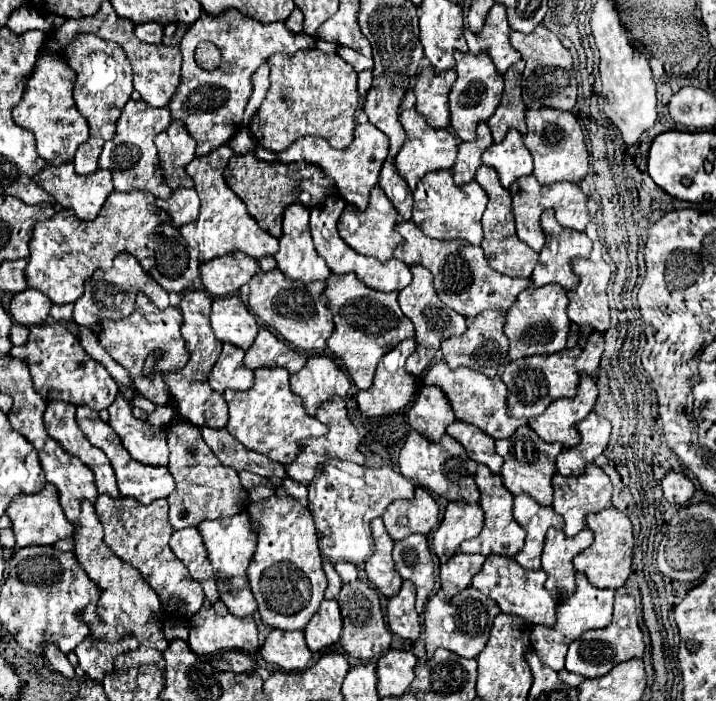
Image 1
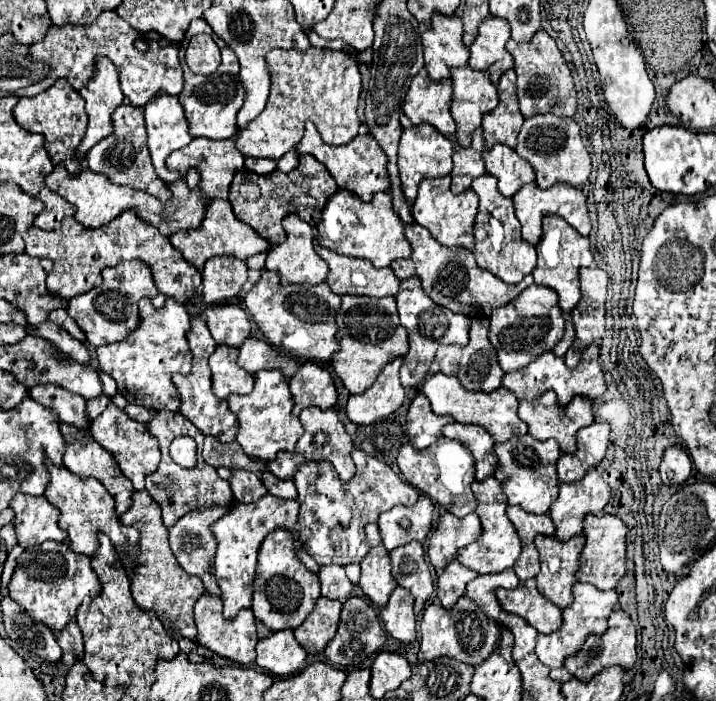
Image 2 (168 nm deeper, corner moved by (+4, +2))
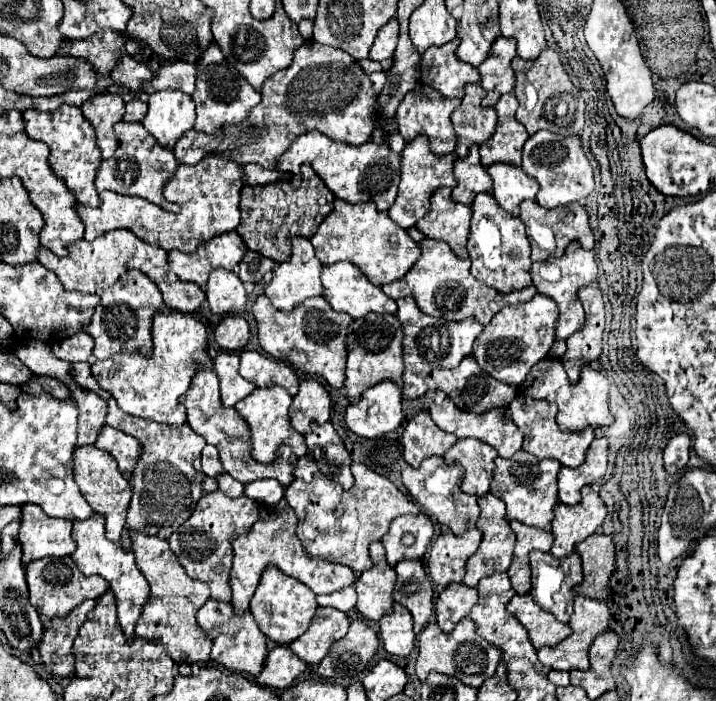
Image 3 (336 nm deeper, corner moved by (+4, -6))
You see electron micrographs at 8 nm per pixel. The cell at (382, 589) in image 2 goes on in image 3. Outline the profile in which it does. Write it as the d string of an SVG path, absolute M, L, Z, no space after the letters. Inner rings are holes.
M377 541L371 545L371 557L373 557L373 567L365 573L355 583L357 591L357 611L369 619L369 621L379 621L391 607L393 607L393 587L397 573L389 563L385 561L385 549Z

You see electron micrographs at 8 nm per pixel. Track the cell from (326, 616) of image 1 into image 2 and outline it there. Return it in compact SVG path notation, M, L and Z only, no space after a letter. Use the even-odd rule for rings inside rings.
M321 597L315 603L315 609L307 615L307 619L295 629L295 639L309 653L323 651L337 631L339 613L341 613L339 601Z

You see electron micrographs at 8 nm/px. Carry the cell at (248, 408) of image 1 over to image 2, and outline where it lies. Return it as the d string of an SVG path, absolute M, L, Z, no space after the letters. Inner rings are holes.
M259 371L255 373L255 387L247 395L229 395L229 409L237 415L239 431L237 443L251 457L261 461L273 461L279 451L293 451L297 439L303 435L299 417L293 417L293 399L289 381L281 371Z

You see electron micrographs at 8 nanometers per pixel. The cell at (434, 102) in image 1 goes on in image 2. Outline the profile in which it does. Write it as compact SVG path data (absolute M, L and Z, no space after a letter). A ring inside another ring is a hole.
M421 69L405 97L403 111L413 125L429 123L437 127L445 137L455 133L455 121L449 111L451 105L451 81L431 81L425 69Z

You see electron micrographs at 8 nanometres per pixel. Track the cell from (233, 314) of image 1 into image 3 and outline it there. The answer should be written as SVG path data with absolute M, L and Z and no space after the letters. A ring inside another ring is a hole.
M227 315L215 331L215 341L221 349L241 351L249 341L249 323L241 315Z

